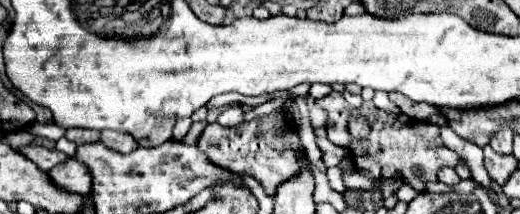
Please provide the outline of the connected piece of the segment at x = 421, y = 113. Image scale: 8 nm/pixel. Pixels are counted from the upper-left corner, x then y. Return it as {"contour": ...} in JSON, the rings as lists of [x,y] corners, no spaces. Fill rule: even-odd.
{"contour":[[[389,94],[389,100],[391,100],[393,104],[397,104],[397,106],[401,108],[401,112],[405,112],[407,116],[411,116],[411,118],[415,118],[415,120],[433,122],[433,124],[445,124],[443,114],[439,114],[435,106],[411,102],[409,98],[403,98],[403,94]]]}

